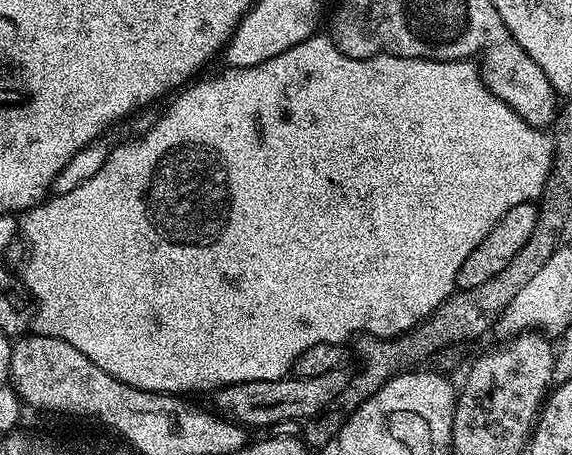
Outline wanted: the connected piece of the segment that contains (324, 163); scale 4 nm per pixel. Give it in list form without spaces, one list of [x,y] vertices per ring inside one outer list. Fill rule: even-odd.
[[[318,33],[318,34],[315,34],[315,35],[312,35],[312,37],[311,37],[311,38],[309,38],[309,39],[308,39],[308,40],[307,40],[307,41],[303,41],[303,42],[302,42],[302,43],[300,43],[300,44],[299,44],[299,45],[295,45],[295,46],[294,46],[294,47],[292,47],[292,48],[291,48],[291,49],[287,49],[287,50],[286,50],[286,51],[284,51],[284,52],[283,52],[283,53],[279,53],[279,57],[271,57],[271,61],[263,61],[263,62],[262,62],[262,63],[260,63],[260,64],[259,64],[259,65],[251,65],[251,66],[250,66],[250,67],[229,67],[229,68],[228,68],[228,69],[225,69],[225,72],[223,72],[223,73],[222,73],[222,75],[219,75],[219,76],[217,76],[217,77],[216,77],[216,78],[215,78],[215,79],[211,79],[211,80],[209,80],[209,81],[205,81],[205,82],[203,82],[203,83],[197,83],[197,84],[196,84],[196,83],[197,83],[197,82],[194,82],[194,83],[193,83],[193,84],[192,84],[192,85],[189,85],[189,86],[186,86],[186,87],[185,87],[185,88],[184,88],[184,90],[182,90],[182,91],[181,91],[181,92],[180,92],[180,94],[178,94],[178,95],[177,95],[177,96],[176,96],[176,98],[177,98],[177,97],[178,97],[178,99],[177,99],[177,100],[175,100],[175,101],[174,101],[174,103],[173,103],[173,104],[171,104],[171,105],[170,105],[170,107],[169,107],[169,108],[167,108],[167,109],[166,109],[166,111],[165,111],[165,112],[163,112],[163,113],[162,113],[162,115],[161,115],[161,116],[159,116],[159,117],[158,117],[158,119],[157,119],[157,124],[155,124],[155,125],[154,125],[154,127],[153,127],[153,128],[151,128],[151,129],[150,129],[150,131],[149,131],[149,132],[147,132],[147,133],[146,133],[146,135],[145,135],[145,136],[143,136],[143,137],[142,137],[142,139],[133,139],[133,140],[131,140],[131,141],[130,141],[130,143],[121,143],[121,144],[119,144],[119,145],[118,145],[118,147],[116,147],[116,146],[114,146],[114,147],[113,147],[113,148],[112,148],[112,150],[110,150],[110,152],[109,152],[109,156],[107,156],[107,158],[105,158],[105,160],[104,160],[104,161],[103,161],[103,165],[102,165],[102,166],[101,166],[101,168],[100,168],[100,169],[99,169],[99,173],[95,173],[95,177],[87,177],[87,181],[83,181],[83,185],[79,185],[79,186],[78,186],[78,187],[76,187],[76,188],[75,188],[75,189],[71,189],[71,193],[63,193],[63,194],[62,194],[62,195],[59,195],[59,194],[54,194],[54,195],[53,195],[53,196],[52,196],[52,197],[49,197],[49,198],[46,198],[46,199],[45,199],[45,200],[44,200],[44,201],[42,201],[42,202],[40,202],[40,203],[38,203],[38,204],[37,204],[37,206],[36,206],[36,207],[31,207],[31,208],[29,208],[29,210],[28,210],[28,211],[26,211],[26,212],[24,212],[24,215],[23,215],[23,218],[22,218],[22,219],[21,219],[21,220],[20,220],[20,223],[19,223],[19,227],[20,227],[20,230],[21,230],[21,231],[22,231],[22,232],[24,232],[24,235],[25,235],[25,231],[29,231],[29,232],[27,232],[27,233],[26,233],[26,235],[25,235],[25,239],[26,239],[26,241],[27,241],[27,242],[29,242],[29,264],[27,264],[27,265],[26,265],[26,267],[25,267],[25,275],[24,275],[24,274],[23,274],[23,282],[24,282],[24,284],[25,284],[25,286],[26,286],[26,287],[28,287],[28,288],[29,288],[29,292],[31,292],[31,294],[32,294],[32,295],[33,295],[33,297],[34,297],[34,300],[35,300],[35,302],[36,302],[36,304],[37,304],[37,317],[36,317],[36,320],[35,320],[35,331],[36,331],[36,334],[39,334],[39,335],[46,335],[46,336],[47,336],[47,337],[55,337],[55,338],[56,338],[56,339],[62,339],[62,340],[63,340],[63,341],[67,341],[67,345],[77,345],[77,348],[78,348],[78,349],[79,349],[79,353],[83,353],[83,357],[87,357],[87,358],[88,358],[88,359],[90,359],[90,360],[91,360],[91,361],[95,361],[95,365],[99,365],[99,369],[103,369],[103,370],[104,370],[104,371],[106,371],[106,372],[107,372],[107,373],[111,373],[111,377],[115,377],[115,378],[116,378],[116,379],[118,379],[118,380],[119,380],[119,381],[123,381],[123,382],[124,382],[124,383],[126,383],[126,384],[127,384],[127,385],[131,385],[131,386],[132,386],[132,387],[134,387],[134,388],[135,388],[135,389],[143,389],[143,390],[144,390],[144,391],[159,391],[159,392],[162,392],[162,393],[185,393],[185,392],[181,392],[181,391],[208,391],[208,393],[213,393],[213,392],[215,392],[215,391],[217,391],[217,389],[218,389],[218,388],[221,388],[221,387],[227,387],[227,386],[231,386],[231,385],[235,385],[235,384],[236,384],[236,383],[247,383],[247,382],[255,382],[255,381],[275,381],[275,380],[276,380],[276,379],[284,379],[284,378],[286,378],[286,376],[288,376],[288,375],[289,375],[289,374],[290,374],[290,372],[292,372],[292,370],[293,370],[293,362],[294,362],[294,361],[295,361],[295,360],[297,360],[297,358],[298,358],[298,357],[299,357],[299,353],[303,353],[303,352],[304,352],[304,351],[306,351],[306,350],[307,350],[307,349],[311,349],[311,345],[319,345],[319,344],[320,344],[320,343],[339,343],[339,344],[344,344],[344,343],[345,343],[345,342],[346,342],[346,341],[349,341],[349,340],[352,340],[352,339],[353,339],[353,338],[354,338],[354,337],[356,337],[356,336],[358,336],[358,335],[360,335],[360,334],[362,334],[362,333],[364,333],[364,334],[367,334],[367,335],[379,335],[379,336],[382,336],[382,337],[400,337],[400,336],[402,336],[402,335],[404,335],[404,334],[405,334],[405,332],[407,332],[407,331],[411,331],[411,330],[413,330],[413,328],[414,328],[414,327],[416,327],[416,326],[417,326],[417,324],[418,324],[418,323],[420,323],[420,322],[421,322],[421,320],[422,320],[422,319],[427,319],[427,318],[429,318],[429,316],[430,316],[430,315],[432,315],[432,313],[433,313],[433,310],[434,310],[434,309],[436,309],[436,308],[437,308],[437,306],[438,306],[438,305],[440,305],[440,304],[441,304],[441,303],[442,303],[442,301],[443,301],[443,300],[444,300],[444,299],[447,299],[447,298],[449,298],[449,296],[450,296],[450,295],[452,295],[452,294],[453,294],[453,292],[454,292],[454,290],[455,290],[455,288],[456,288],[456,287],[457,287],[457,274],[458,274],[458,273],[459,273],[459,265],[463,265],[463,261],[467,261],[467,253],[471,253],[471,249],[475,249],[475,245],[479,245],[479,241],[483,241],[483,237],[487,237],[487,233],[491,233],[491,229],[492,229],[492,228],[493,228],[493,227],[494,227],[494,225],[495,225],[495,224],[497,224],[497,222],[498,222],[498,221],[499,221],[499,220],[500,220],[500,219],[501,219],[501,218],[502,218],[502,217],[504,217],[504,215],[505,215],[505,214],[506,214],[506,213],[507,213],[507,209],[515,209],[515,205],[519,205],[519,204],[520,204],[520,203],[531,203],[531,202],[534,202],[534,201],[537,201],[537,200],[540,200],[540,197],[541,197],[541,193],[542,193],[542,191],[544,191],[544,190],[545,190],[545,183],[546,183],[546,182],[547,182],[547,180],[549,180],[549,170],[551,170],[551,169],[552,169],[552,168],[553,168],[553,156],[554,156],[554,154],[553,154],[553,141],[552,141],[552,138],[550,138],[550,136],[549,136],[549,135],[548,135],[548,134],[546,134],[546,135],[544,135],[544,133],[543,133],[543,132],[541,132],[541,131],[537,131],[537,130],[541,130],[541,129],[538,129],[538,128],[537,128],[537,127],[536,127],[536,126],[534,126],[534,124],[531,124],[531,123],[528,123],[528,122],[527,122],[527,121],[525,121],[525,120],[523,120],[523,119],[521,119],[521,118],[520,118],[520,116],[518,116],[518,115],[517,115],[517,114],[516,114],[516,113],[514,113],[514,112],[513,112],[513,110],[511,110],[511,109],[510,109],[510,108],[509,108],[509,106],[507,106],[507,104],[505,104],[505,103],[504,103],[504,102],[503,102],[503,101],[499,101],[499,97],[495,97],[495,96],[494,96],[494,95],[492,95],[492,94],[491,94],[491,92],[490,92],[490,91],[488,91],[488,90],[487,90],[487,89],[486,89],[486,88],[485,88],[485,82],[484,82],[484,81],[482,81],[482,80],[481,80],[481,72],[480,72],[480,70],[478,70],[478,68],[477,68],[477,67],[476,67],[476,66],[474,66],[474,64],[473,64],[473,63],[472,63],[472,62],[469,62],[469,61],[466,61],[466,60],[464,60],[464,59],[452,59],[452,60],[451,60],[451,61],[439,61],[439,60],[438,60],[438,59],[404,59],[404,58],[403,58],[403,57],[399,57],[399,56],[398,56],[398,55],[376,55],[376,56],[375,56],[375,57],[371,57],[371,58],[370,58],[370,59],[352,59],[352,58],[351,58],[351,57],[347,57],[347,56],[346,56],[346,55],[345,55],[345,54],[344,54],[344,53],[343,53],[343,52],[341,52],[341,50],[339,50],[339,48],[338,48],[338,47],[336,47],[336,45],[334,45],[334,43],[333,43],[333,41],[332,41],[332,38],[330,38],[330,36],[329,36],[329,35],[328,35],[328,34],[325,34],[325,35],[324,35],[324,33]]]

